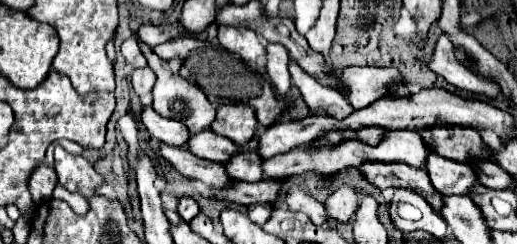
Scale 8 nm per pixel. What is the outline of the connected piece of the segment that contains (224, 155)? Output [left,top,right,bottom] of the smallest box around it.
[189,131,259,163]

